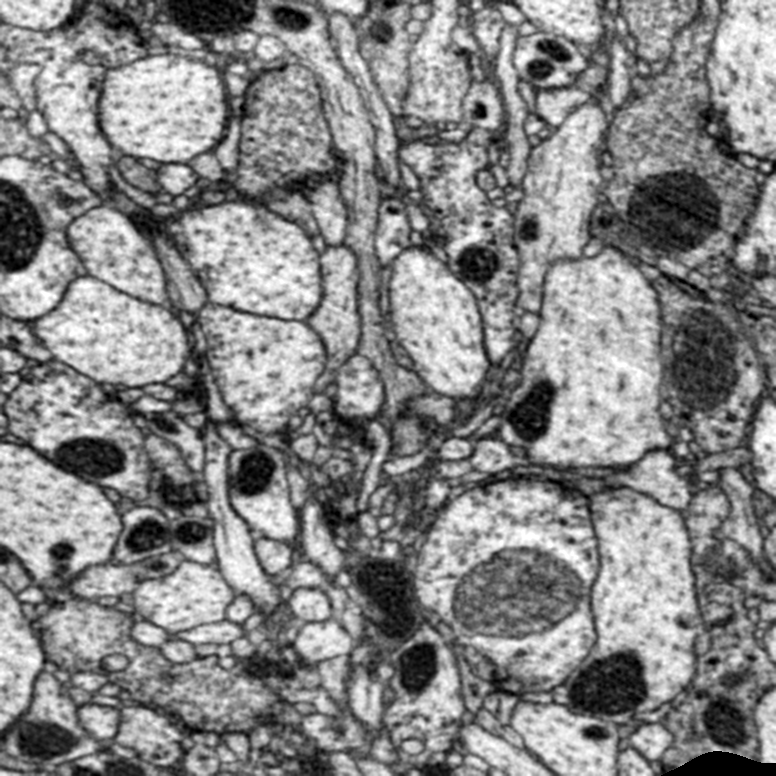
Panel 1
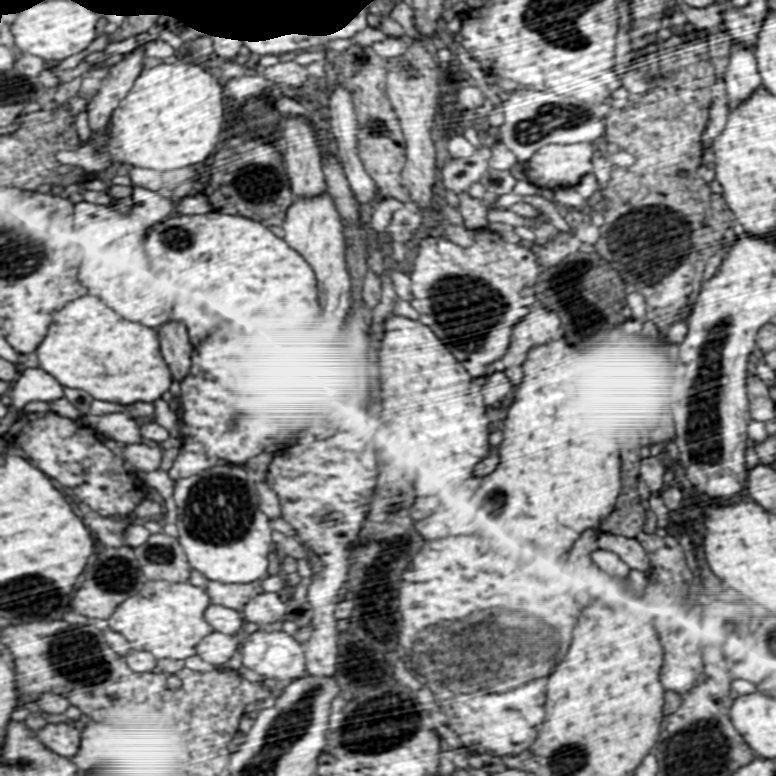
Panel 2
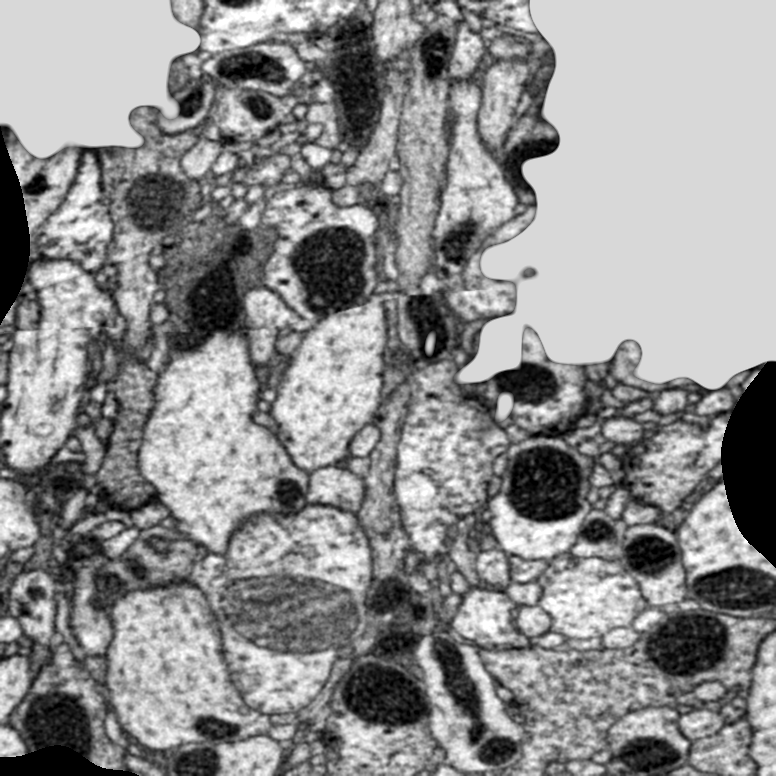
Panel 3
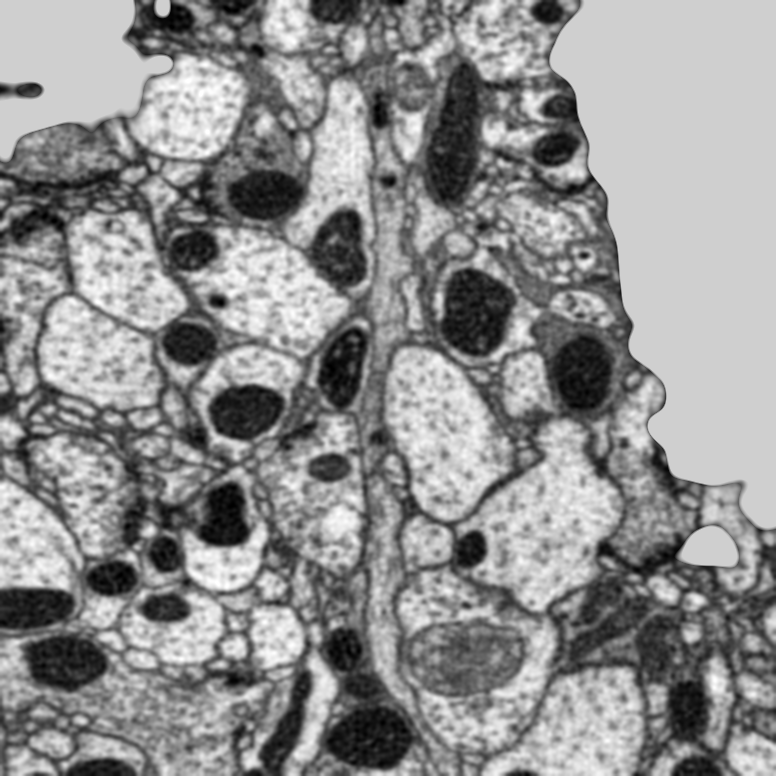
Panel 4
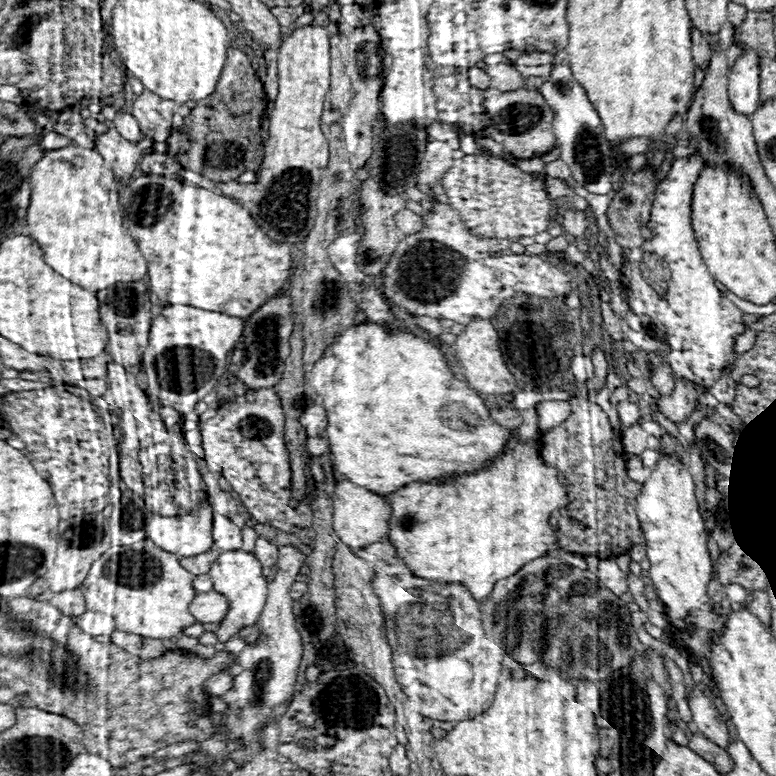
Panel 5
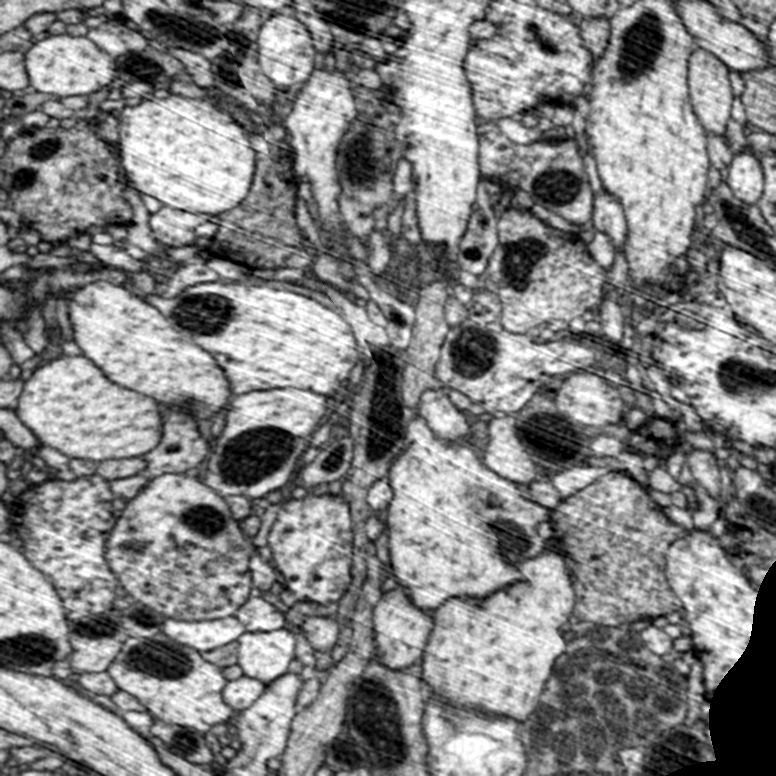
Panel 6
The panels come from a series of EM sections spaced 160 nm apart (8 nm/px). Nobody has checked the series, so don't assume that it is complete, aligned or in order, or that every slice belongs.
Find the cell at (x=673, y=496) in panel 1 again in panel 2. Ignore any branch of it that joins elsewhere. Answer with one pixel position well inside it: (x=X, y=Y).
(x=631, y=551)

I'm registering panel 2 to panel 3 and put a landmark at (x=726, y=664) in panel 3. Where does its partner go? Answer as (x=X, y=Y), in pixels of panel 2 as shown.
(x=37, y=682)

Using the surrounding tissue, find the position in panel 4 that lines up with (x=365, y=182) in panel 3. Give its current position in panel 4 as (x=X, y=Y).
(x=441, y=218)

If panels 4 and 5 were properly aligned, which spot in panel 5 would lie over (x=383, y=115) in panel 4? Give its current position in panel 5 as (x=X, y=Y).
(x=343, y=91)

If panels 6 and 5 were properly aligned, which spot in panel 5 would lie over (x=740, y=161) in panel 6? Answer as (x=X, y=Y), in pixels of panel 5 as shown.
(x=730, y=89)

